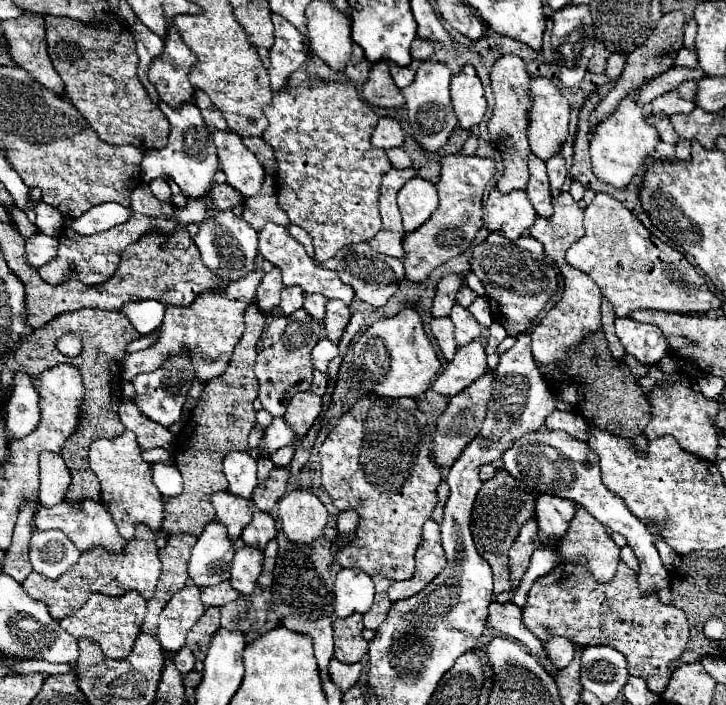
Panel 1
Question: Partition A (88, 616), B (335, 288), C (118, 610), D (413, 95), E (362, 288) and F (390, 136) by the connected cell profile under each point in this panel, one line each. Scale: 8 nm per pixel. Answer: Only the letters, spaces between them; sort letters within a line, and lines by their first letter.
A C
B
D
E
F

